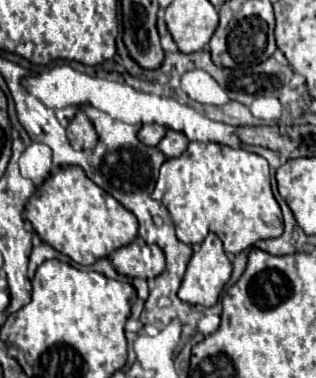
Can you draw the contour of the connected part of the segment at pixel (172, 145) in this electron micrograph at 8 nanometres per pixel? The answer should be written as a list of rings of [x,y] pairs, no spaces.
[[[166,130],[166,136],[160,140],[158,150],[164,152],[166,158],[174,158],[180,156],[188,146],[188,138],[184,138],[184,134],[176,132],[176,130]]]

